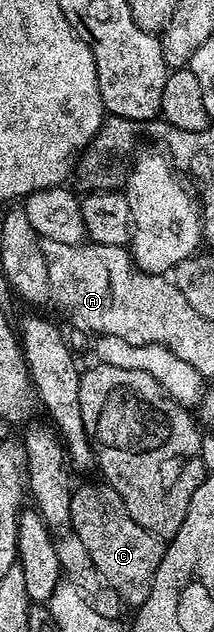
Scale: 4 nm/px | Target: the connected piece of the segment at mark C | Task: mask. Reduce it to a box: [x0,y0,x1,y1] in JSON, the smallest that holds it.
[70,482,166,607]

